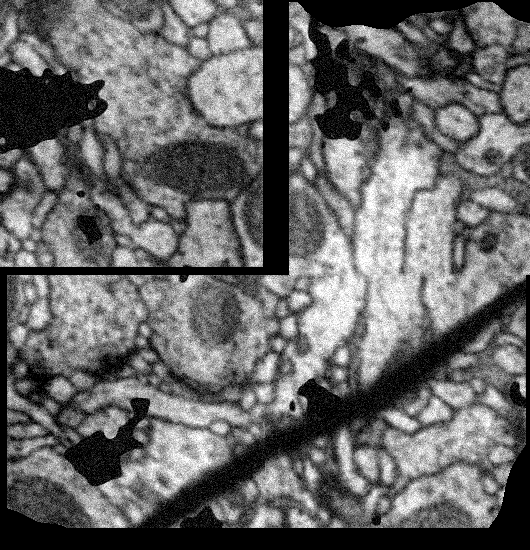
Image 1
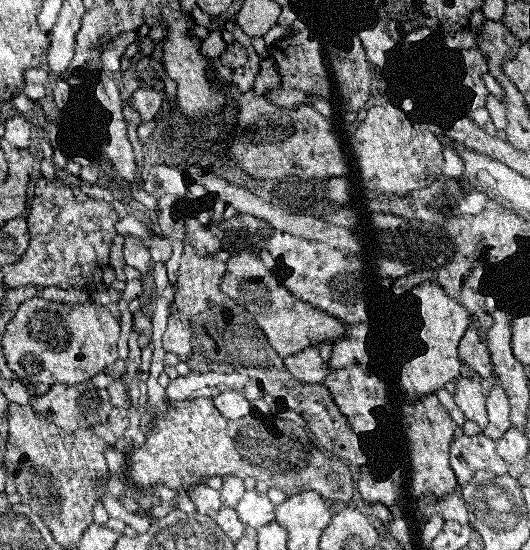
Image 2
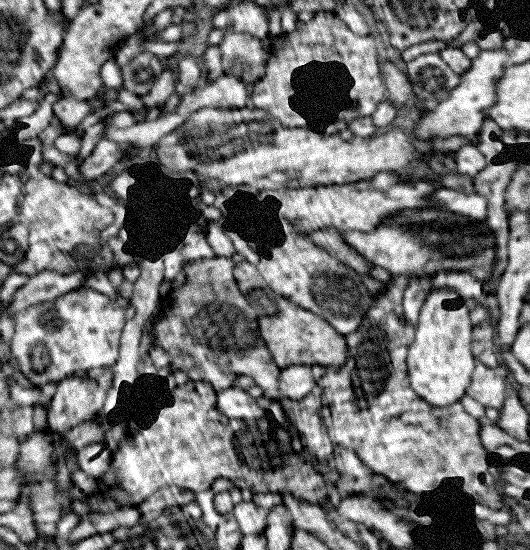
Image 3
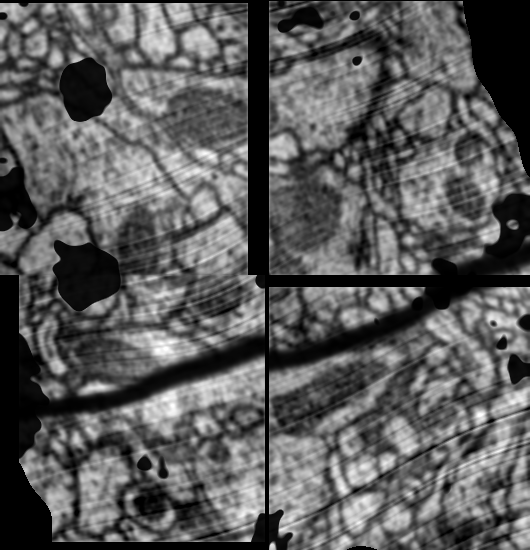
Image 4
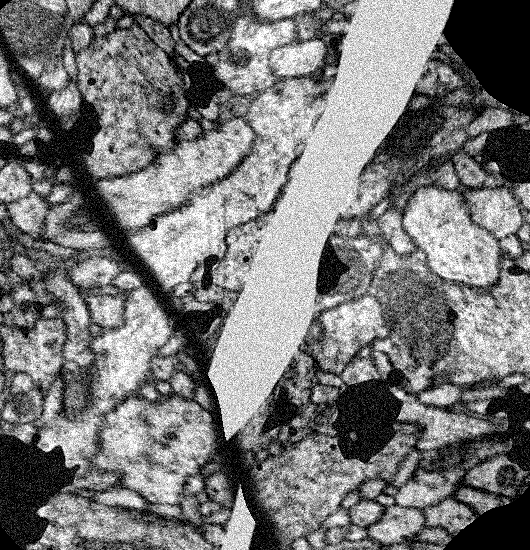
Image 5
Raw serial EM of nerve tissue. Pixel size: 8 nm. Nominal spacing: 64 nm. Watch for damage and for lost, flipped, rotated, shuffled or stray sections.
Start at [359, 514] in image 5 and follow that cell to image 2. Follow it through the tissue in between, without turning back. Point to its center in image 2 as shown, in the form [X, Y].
[232, 489]

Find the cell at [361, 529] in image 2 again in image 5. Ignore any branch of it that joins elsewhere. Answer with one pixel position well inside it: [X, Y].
[502, 475]

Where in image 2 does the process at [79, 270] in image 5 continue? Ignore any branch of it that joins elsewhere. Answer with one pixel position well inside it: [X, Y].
[162, 180]

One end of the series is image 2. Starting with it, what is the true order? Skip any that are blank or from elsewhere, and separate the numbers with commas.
2, 4, 3, 1, 5

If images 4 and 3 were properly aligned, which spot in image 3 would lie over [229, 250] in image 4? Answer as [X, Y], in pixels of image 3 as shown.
[286, 327]

